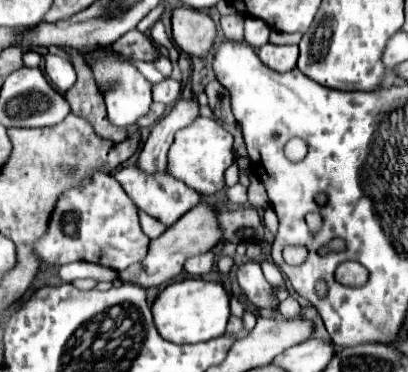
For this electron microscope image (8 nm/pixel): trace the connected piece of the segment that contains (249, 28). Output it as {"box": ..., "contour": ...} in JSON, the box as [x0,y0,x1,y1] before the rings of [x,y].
{"box":[244,17,270,49],"contour":[[[246,17],[246,25],[244,25],[244,41],[252,47],[252,49],[260,49],[262,45],[268,43],[268,35],[270,35],[270,27],[256,17]]]}

